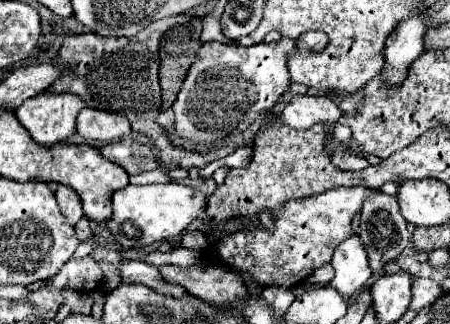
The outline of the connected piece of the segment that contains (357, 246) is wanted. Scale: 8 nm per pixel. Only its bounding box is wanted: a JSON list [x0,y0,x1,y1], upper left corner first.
[331,237,371,297]

